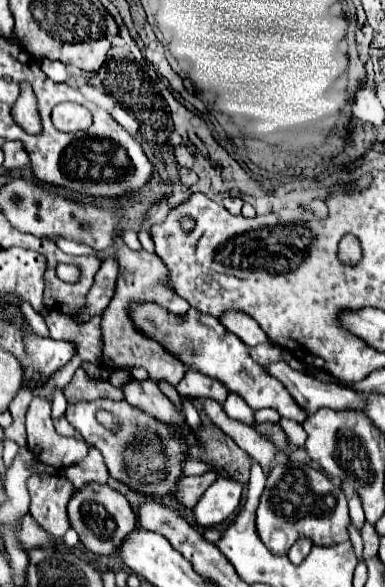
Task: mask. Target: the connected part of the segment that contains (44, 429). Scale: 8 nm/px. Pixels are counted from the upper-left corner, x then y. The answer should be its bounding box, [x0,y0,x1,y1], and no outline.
[26,398,88,466]

